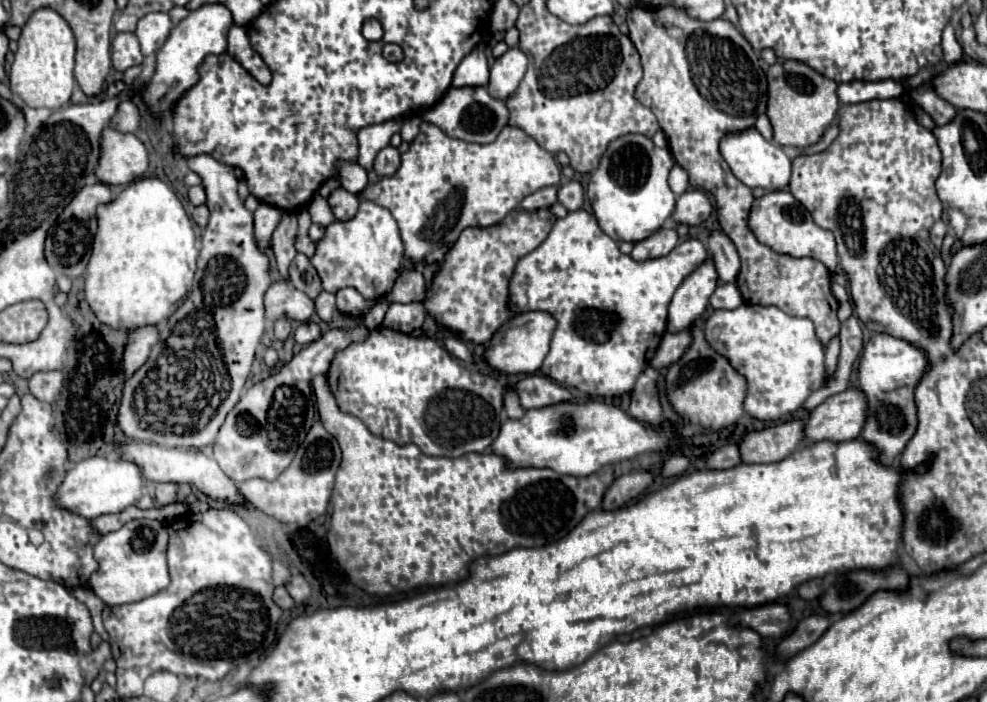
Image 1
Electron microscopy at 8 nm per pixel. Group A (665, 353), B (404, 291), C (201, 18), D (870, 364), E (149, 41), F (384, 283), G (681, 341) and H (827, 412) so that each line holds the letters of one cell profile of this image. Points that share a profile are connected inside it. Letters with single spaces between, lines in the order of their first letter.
A G
B
C
D
E
F
H

